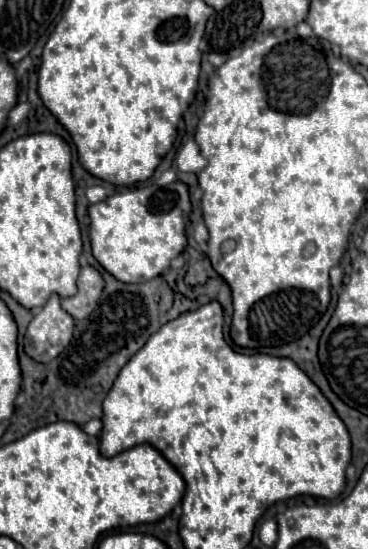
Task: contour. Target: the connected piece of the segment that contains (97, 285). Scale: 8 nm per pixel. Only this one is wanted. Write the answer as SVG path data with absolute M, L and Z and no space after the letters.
M83 266L81 274L77 278L77 294L71 298L63 298L61 306L77 320L87 318L91 314L91 310L97 306L103 286L105 286L105 282L103 282L103 276L99 274L99 270L95 270L93 266Z

